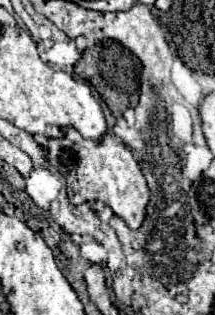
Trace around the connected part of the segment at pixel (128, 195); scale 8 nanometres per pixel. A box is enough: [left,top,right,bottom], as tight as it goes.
[46,128,150,230]

